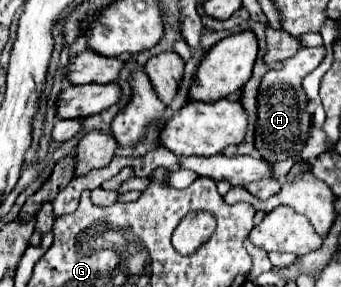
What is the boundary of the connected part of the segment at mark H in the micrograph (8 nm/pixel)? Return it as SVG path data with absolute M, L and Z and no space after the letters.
M324 46L300 48L296 56L282 62L282 68L274 68L264 74L258 86L258 120L254 128L254 146L260 158L266 162L280 162L280 156L302 162L300 154L312 130L312 114L308 112L308 96L302 88L302 80L324 60L324 56Z

